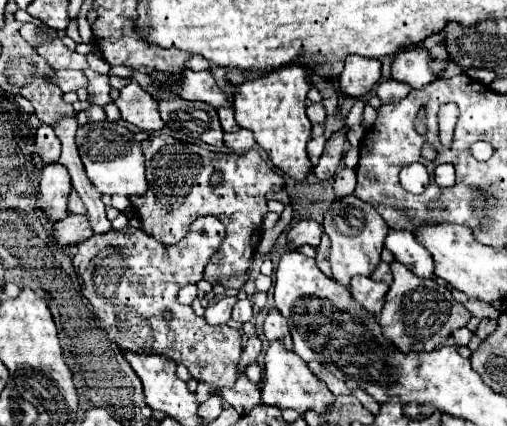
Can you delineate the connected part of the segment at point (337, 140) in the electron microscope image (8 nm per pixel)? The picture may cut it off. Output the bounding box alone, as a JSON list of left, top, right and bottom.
[314,127,348,181]

